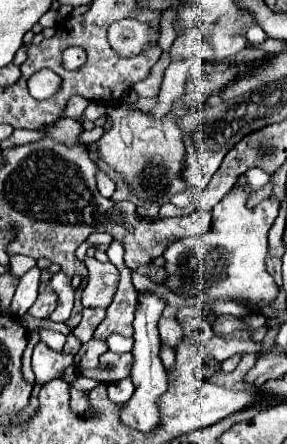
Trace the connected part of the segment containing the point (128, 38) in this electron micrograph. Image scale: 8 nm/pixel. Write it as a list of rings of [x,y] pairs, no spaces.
[[[131,18],[119,20],[109,26],[109,44],[121,56],[135,56],[155,40],[157,40],[157,34],[151,32],[147,24],[141,24]]]

